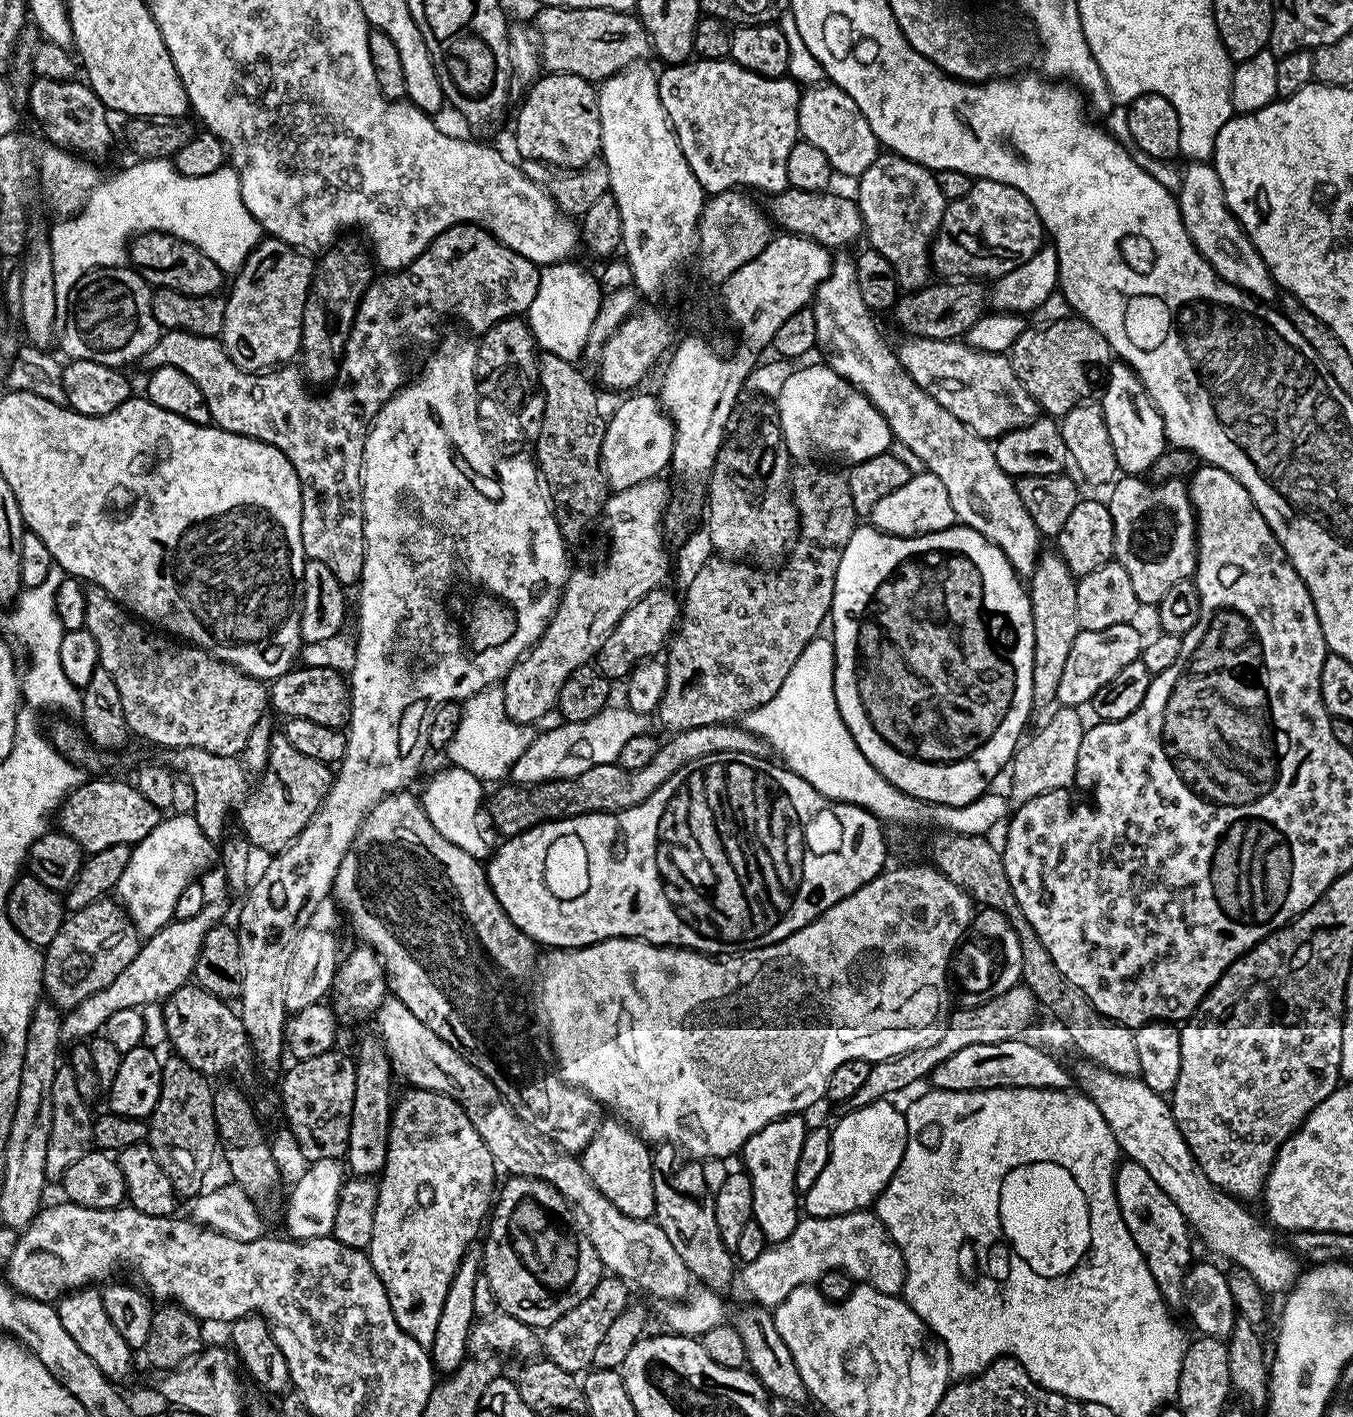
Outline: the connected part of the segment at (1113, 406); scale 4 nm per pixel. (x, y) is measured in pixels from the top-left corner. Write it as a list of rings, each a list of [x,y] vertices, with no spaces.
[[[1123,362],[1113,363],[1102,393],[1102,407],[1106,418],[1106,430],[1110,430],[1110,442],[1114,442],[1114,458],[1118,458],[1120,472],[1144,474],[1166,447],[1164,423],[1142,386],[1136,371]]]

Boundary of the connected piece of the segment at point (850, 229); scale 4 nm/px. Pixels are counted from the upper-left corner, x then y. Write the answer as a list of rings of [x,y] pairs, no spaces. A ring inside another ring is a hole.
[[[785,188],[777,192],[766,204],[766,212],[777,229],[794,236],[807,236],[815,244],[829,250],[844,250],[847,244],[864,236],[864,219],[851,195],[839,196],[833,190],[811,192],[797,188]]]

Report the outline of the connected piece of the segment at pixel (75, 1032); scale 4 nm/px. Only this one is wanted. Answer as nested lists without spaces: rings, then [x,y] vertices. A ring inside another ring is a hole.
[[[218,900],[205,901],[202,910],[190,919],[173,919],[154,935],[147,937],[134,961],[118,974],[108,987],[104,987],[89,998],[84,998],[79,1006],[69,1009],[60,1021],[60,1040],[64,1044],[85,1041],[97,1035],[105,1022],[117,1010],[144,1008],[146,1004],[161,1003],[174,990],[189,983],[195,973],[198,954],[206,934],[227,916],[226,906]]]

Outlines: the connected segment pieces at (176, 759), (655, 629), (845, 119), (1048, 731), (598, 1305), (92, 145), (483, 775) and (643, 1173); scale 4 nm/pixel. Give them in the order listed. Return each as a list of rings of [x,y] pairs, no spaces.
[[[200,747],[169,749],[165,763],[170,770],[181,774],[194,786],[195,810],[192,815],[202,827],[208,840],[221,841],[226,832],[226,818],[230,810],[240,805],[248,794],[249,777],[235,756],[214,754]]]
[[[661,586],[654,588],[646,593],[639,602],[610,630],[610,634],[602,642],[602,646],[594,657],[594,663],[606,678],[613,682],[620,682],[627,677],[628,673],[640,663],[641,660],[647,660],[655,657],[656,652],[667,645],[680,618],[681,601],[676,600],[666,590],[667,587]]]
[[[831,82],[813,84],[801,91],[798,102],[798,126],[800,127],[799,135],[814,146],[818,146],[818,150],[822,150],[822,154],[826,154],[826,158],[830,158],[833,173],[839,175],[841,172],[844,176],[852,176],[851,178],[860,177],[866,170],[866,166],[870,166],[870,162],[874,162],[874,158],[879,156],[882,151],[882,145],[876,139],[874,130],[870,130],[870,122],[866,122],[862,110],[858,110],[858,106],[854,102],[854,98],[850,98],[850,94],[846,94],[837,84]]]
[[[1074,706],[1057,707],[1042,730],[1038,731],[1028,744],[1026,742],[1017,747],[1010,762],[1012,778],[1007,793],[1011,811],[1020,809],[1038,794],[1068,788],[1075,783],[1078,753],[1086,731],[1086,724],[1083,724],[1079,712],[1081,711]]]
[[[611,1274],[601,1278],[598,1286],[594,1286],[590,1298],[578,1302],[578,1306],[574,1306],[574,1310],[562,1314],[562,1318],[558,1318],[558,1322],[543,1329],[543,1355],[558,1366],[562,1366],[562,1370],[577,1374],[583,1373],[591,1365],[594,1350],[598,1347],[598,1342],[602,1342],[602,1334],[606,1334],[610,1322],[614,1322],[614,1318],[618,1318],[618,1314],[622,1314],[622,1310],[628,1308],[630,1303],[628,1288],[629,1285],[625,1281]]]
[[[50,78],[33,79],[28,100],[32,103],[32,116],[40,123],[45,132],[47,143],[57,148],[67,148],[69,152],[87,154],[89,157],[104,156],[112,148],[112,128],[108,125],[109,109],[94,94],[87,83],[79,79],[51,80]]]
[[[503,687],[483,688],[463,701],[462,722],[458,722],[458,734],[454,734],[454,742],[450,742],[446,756],[452,759],[449,761],[455,767],[474,774],[482,782],[500,782],[511,773],[514,762],[526,754],[526,746],[530,746],[533,735],[533,725],[515,724],[506,714]]]
[[[608,1118],[596,1129],[594,1138],[584,1147],[579,1157],[580,1165],[586,1170],[590,1182],[622,1210],[635,1220],[649,1219],[655,1213],[654,1178],[652,1177],[653,1149],[644,1141],[635,1128],[619,1118]]]

